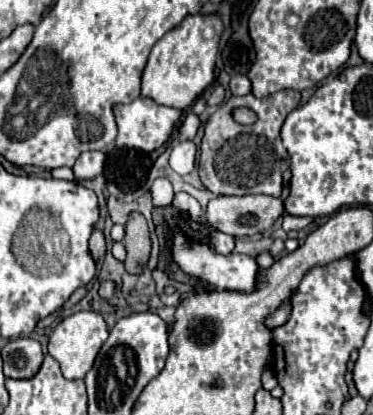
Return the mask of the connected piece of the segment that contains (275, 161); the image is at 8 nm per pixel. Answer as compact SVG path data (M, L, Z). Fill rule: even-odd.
M280 90L266 98L256 98L252 94L228 98L204 124L204 138L200 144L200 180L214 196L230 194L268 194L280 196L282 192L282 172L290 166L288 152L280 144L280 126L288 112L300 104L298 90ZM248 106L256 110L258 122L252 126L242 126L232 120L232 108Z

